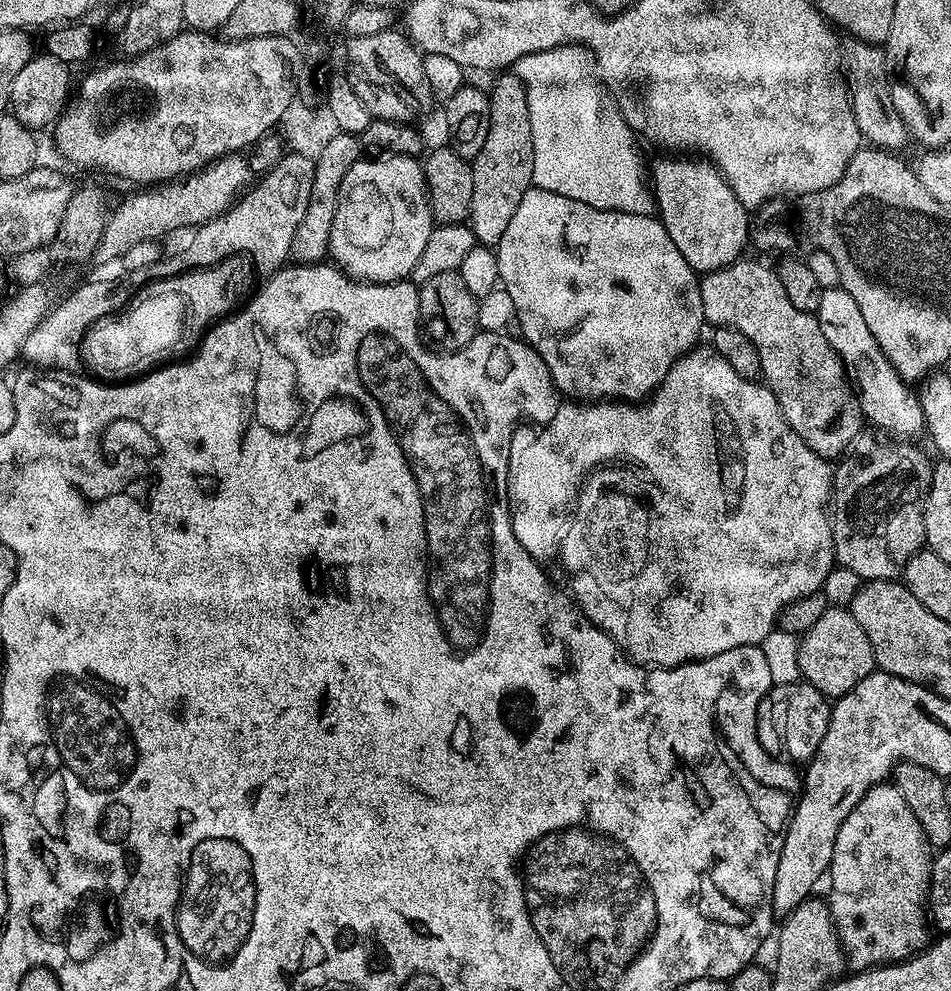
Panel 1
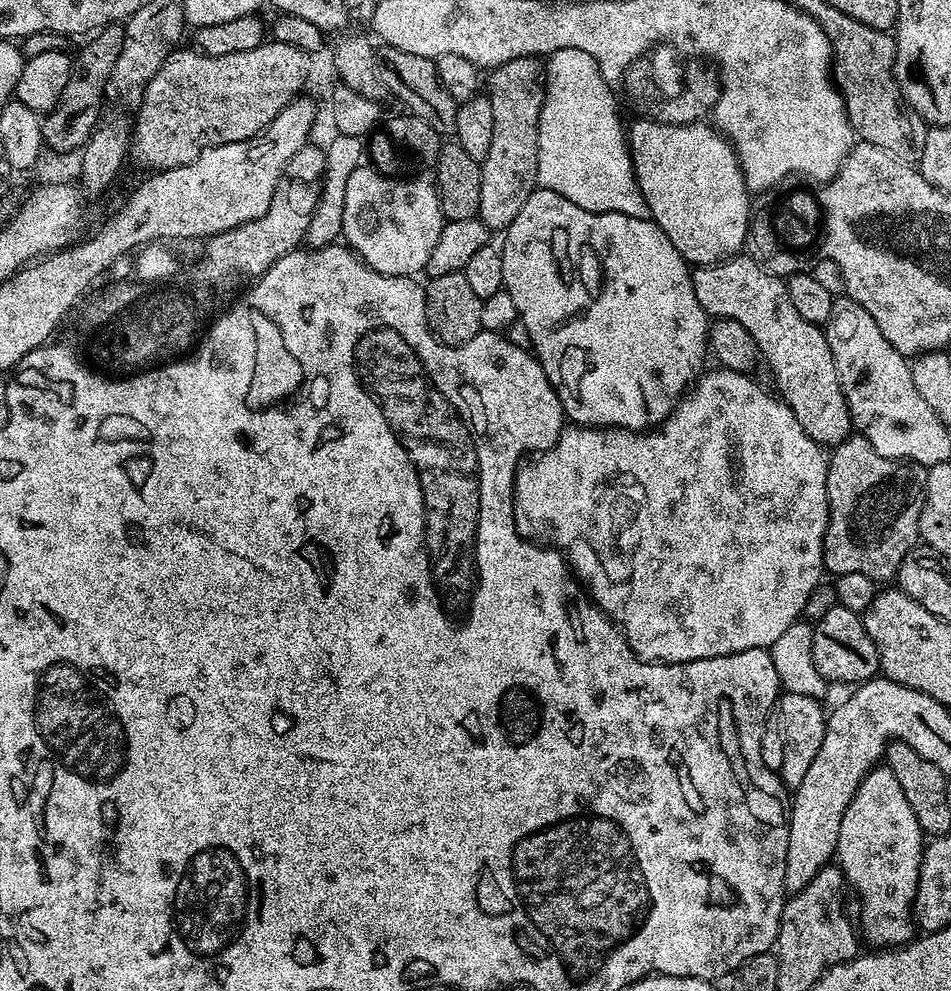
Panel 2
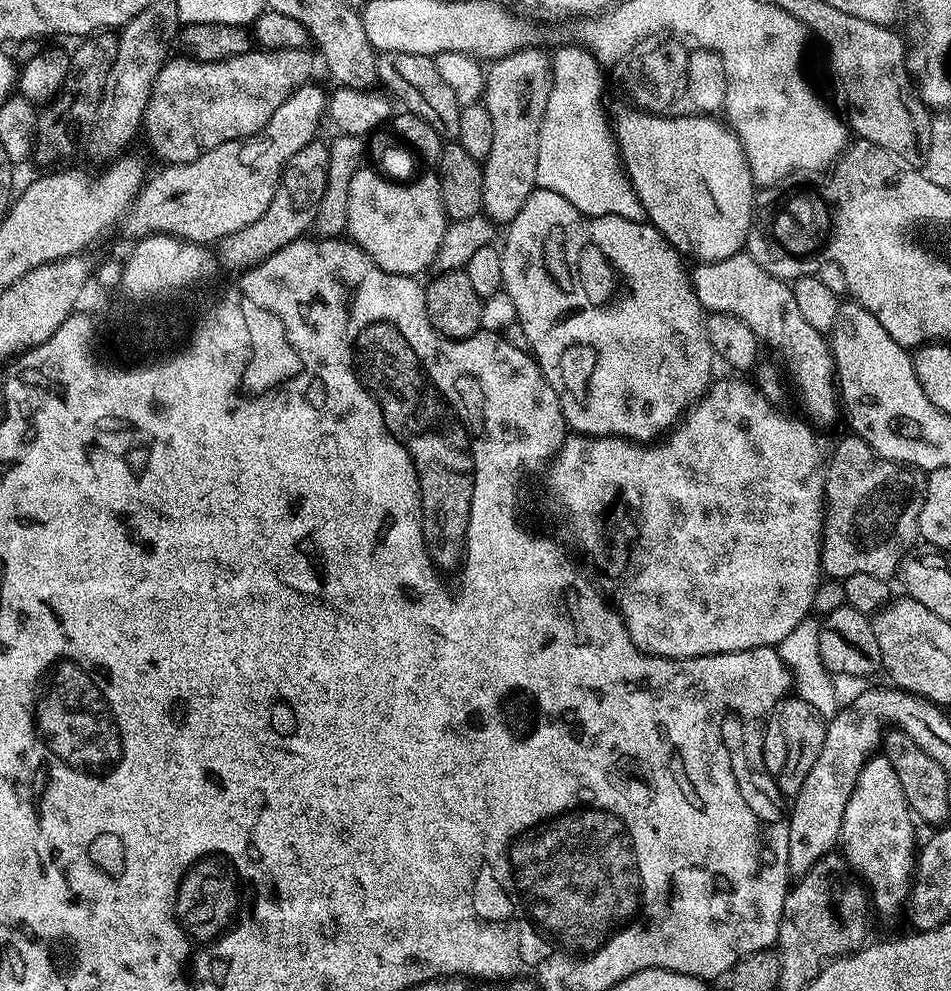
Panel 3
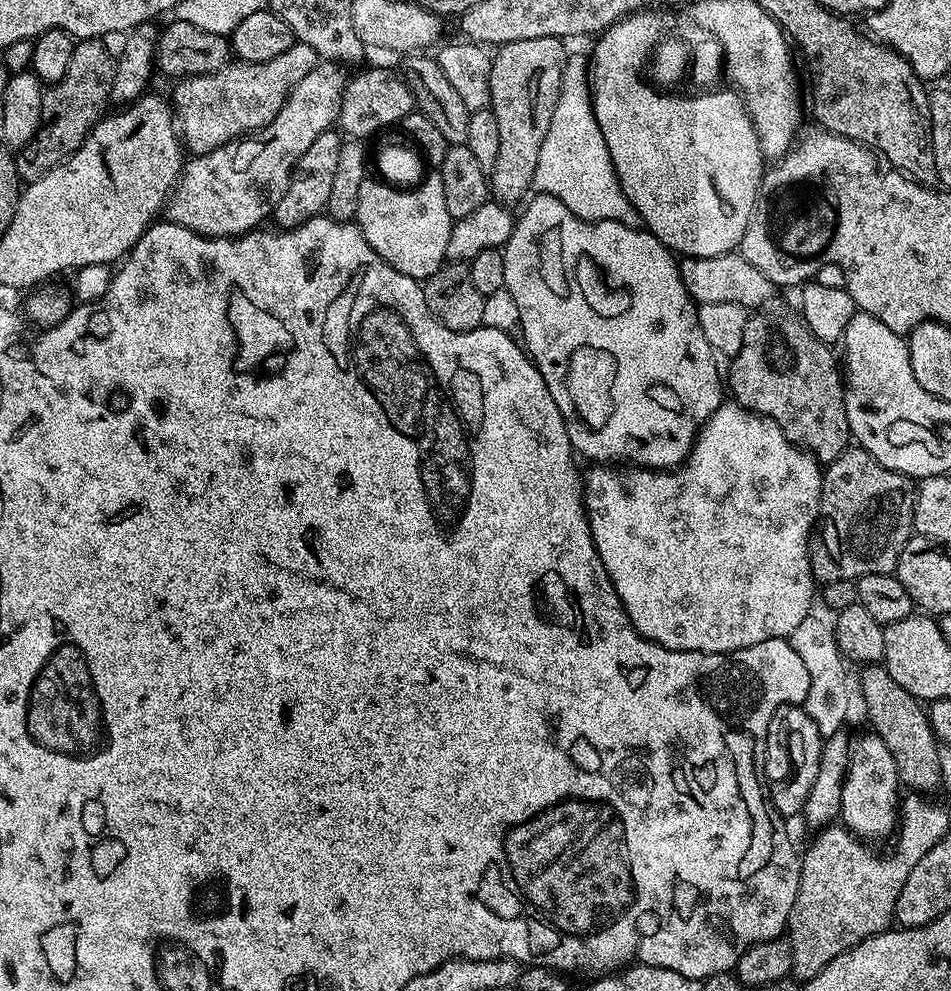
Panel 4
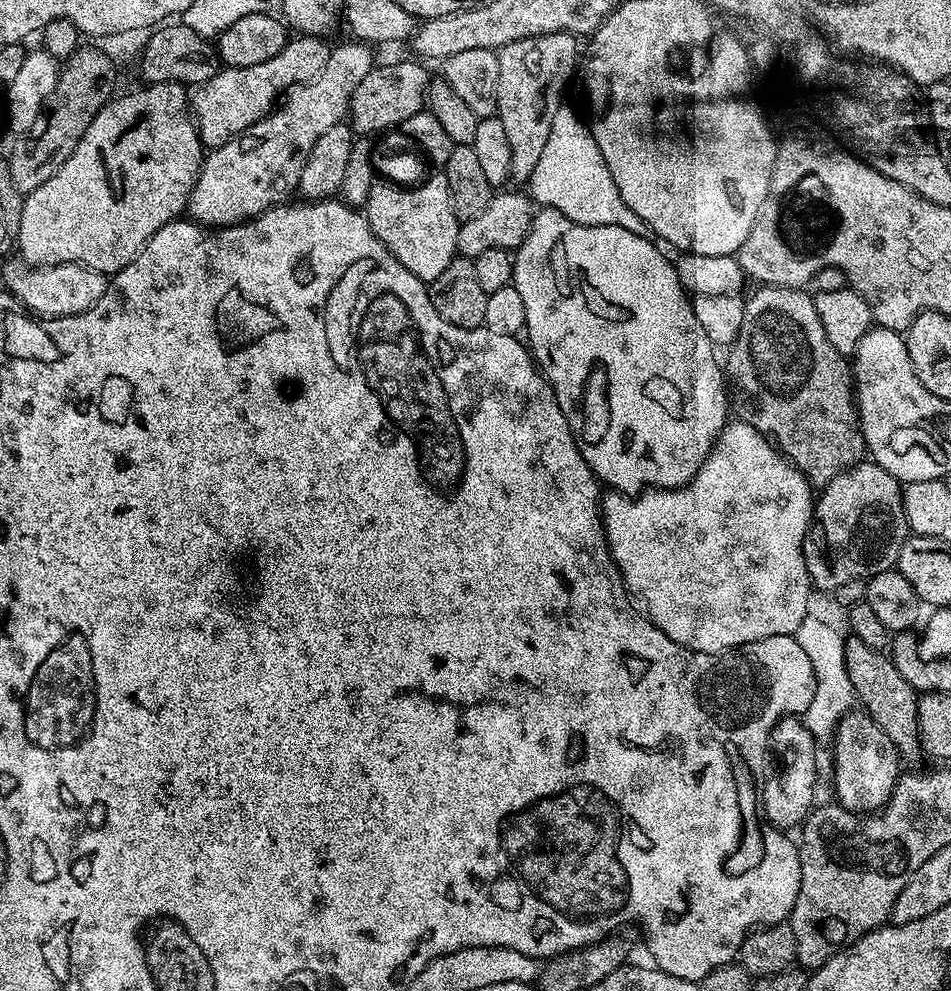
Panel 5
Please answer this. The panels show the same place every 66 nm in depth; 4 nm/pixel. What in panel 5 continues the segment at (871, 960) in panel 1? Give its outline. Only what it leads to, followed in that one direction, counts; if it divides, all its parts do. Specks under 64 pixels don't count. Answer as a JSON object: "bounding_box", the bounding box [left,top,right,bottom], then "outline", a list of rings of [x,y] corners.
{"bounding_box":[831,710,902,814],"outline":[[[851,710],[841,718],[836,728],[834,739],[831,741],[832,784],[836,787],[835,799],[843,808],[851,812],[867,814],[870,812],[879,812],[881,808],[886,806],[886,802],[894,790],[896,781],[902,775],[902,761],[898,750],[894,746],[894,742],[890,742],[890,738],[886,738],[882,726],[878,726],[878,722],[874,722],[874,718],[870,718],[868,711],[859,711]]]}

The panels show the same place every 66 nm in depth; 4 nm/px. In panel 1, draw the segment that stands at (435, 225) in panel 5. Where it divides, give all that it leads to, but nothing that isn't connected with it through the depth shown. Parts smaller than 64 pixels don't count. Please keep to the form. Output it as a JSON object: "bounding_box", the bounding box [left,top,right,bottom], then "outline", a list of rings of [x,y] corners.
{"bounding_box":[328,154,433,284],"outline":[[[384,154],[379,158],[362,158],[354,162],[346,178],[342,178],[342,186],[338,190],[338,211],[334,213],[334,227],[330,230],[328,251],[331,259],[357,281],[395,284],[398,280],[408,280],[411,277],[433,227],[428,187],[424,181],[424,166],[417,157]]]}

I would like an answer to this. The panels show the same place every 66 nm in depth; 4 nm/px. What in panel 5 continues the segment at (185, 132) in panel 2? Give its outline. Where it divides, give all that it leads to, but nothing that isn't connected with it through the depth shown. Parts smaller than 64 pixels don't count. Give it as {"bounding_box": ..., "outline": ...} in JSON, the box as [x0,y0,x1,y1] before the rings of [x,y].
{"bounding_box":[190,35,330,150],"outline":[[[297,35],[270,62],[262,62],[249,68],[221,67],[214,78],[199,85],[191,93],[190,107],[200,132],[200,143],[211,150],[230,142],[248,131],[259,120],[277,107],[278,101],[293,84],[304,84],[322,70],[330,51],[329,45],[319,36]]]}

